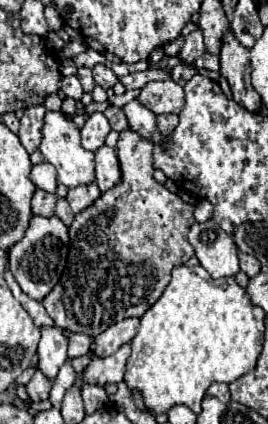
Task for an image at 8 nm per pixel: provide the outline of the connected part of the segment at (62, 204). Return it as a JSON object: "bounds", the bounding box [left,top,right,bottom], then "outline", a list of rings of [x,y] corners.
{"bounds":[55,199,73,225],"outline":[[[57,199],[57,205],[55,205],[55,215],[65,223],[65,225],[69,225],[71,223],[71,219],[73,219],[73,211],[71,211],[71,207],[69,207],[69,203],[65,201],[65,199]]]}

